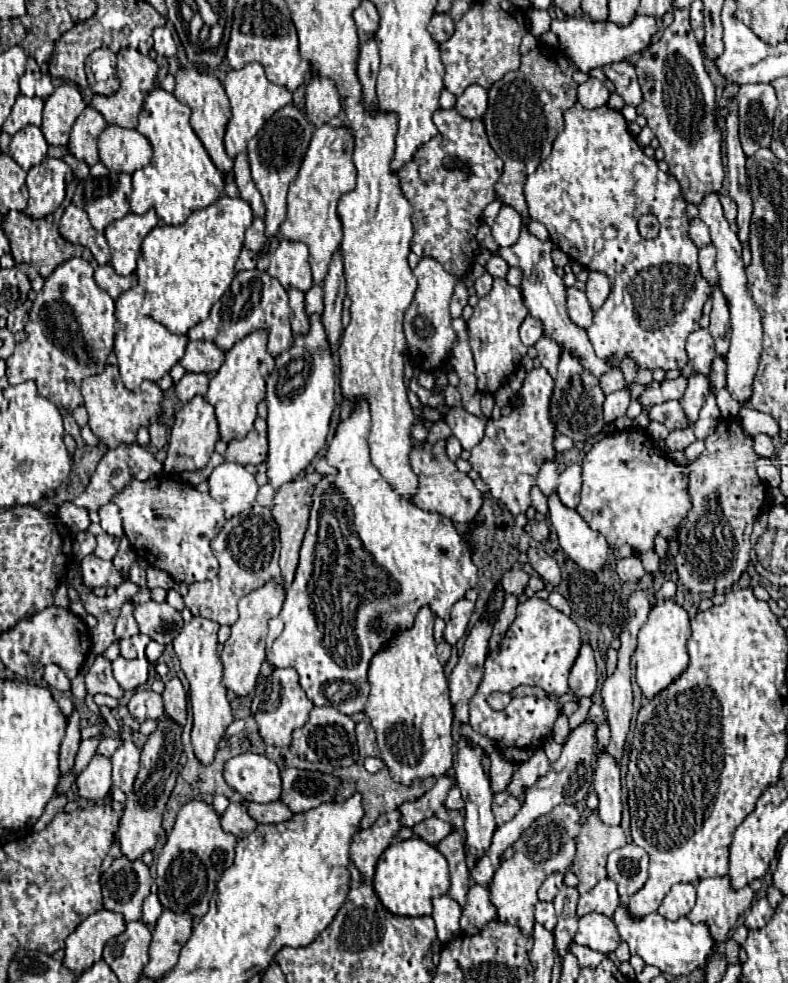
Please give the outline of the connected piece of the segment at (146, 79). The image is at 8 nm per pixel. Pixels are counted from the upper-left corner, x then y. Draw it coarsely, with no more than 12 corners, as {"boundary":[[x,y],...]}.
{"boundary":[[120,49],[120,89],[90,105],[108,125],[134,129],[158,65]]}

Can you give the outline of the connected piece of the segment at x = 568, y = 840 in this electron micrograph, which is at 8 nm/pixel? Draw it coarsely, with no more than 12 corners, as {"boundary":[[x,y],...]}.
{"boundary":[[556,805],[512,845],[490,893],[532,933],[536,891],[576,855],[580,811]]}

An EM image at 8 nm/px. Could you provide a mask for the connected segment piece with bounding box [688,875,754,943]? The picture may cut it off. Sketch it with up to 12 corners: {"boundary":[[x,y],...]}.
{"boundary":[[728,875],[702,879],[692,923],[708,923],[716,943],[754,897]]}

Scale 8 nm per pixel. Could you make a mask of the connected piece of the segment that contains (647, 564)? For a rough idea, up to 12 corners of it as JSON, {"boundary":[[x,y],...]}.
{"boundary":[[654,551],[640,555],[646,573],[660,567],[660,559]]}

